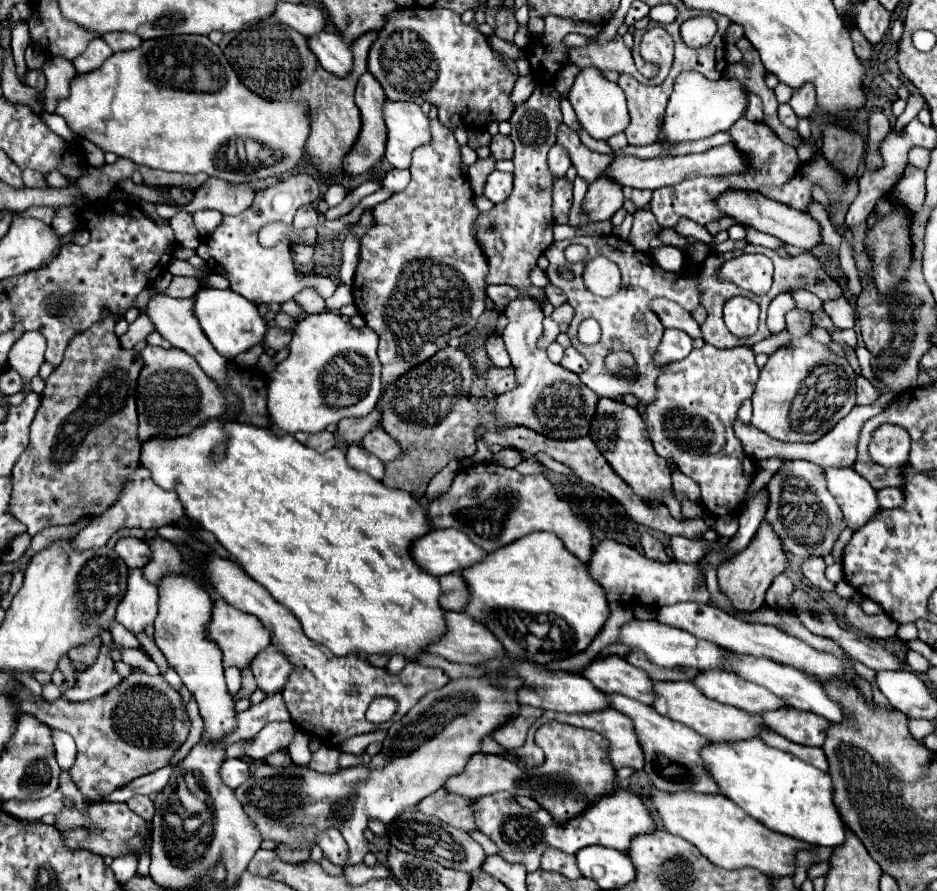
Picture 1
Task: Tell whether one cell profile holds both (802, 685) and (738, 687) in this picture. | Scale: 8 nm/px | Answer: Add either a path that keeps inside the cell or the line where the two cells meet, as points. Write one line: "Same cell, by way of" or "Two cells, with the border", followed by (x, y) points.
Two cells, with the border (733, 671), (738, 673), (744, 680), (759, 684), (781, 699), (787, 700), (791, 707)

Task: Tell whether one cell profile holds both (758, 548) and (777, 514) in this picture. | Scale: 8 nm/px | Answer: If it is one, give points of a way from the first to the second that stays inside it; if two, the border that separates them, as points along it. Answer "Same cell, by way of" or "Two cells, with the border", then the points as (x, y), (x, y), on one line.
Two cells, with the border (764, 521), (768, 522), (768, 524), (772, 526), (773, 531), (776, 533), (776, 536), (778, 536), (778, 538), (781, 540), (782, 548), (786, 552)

